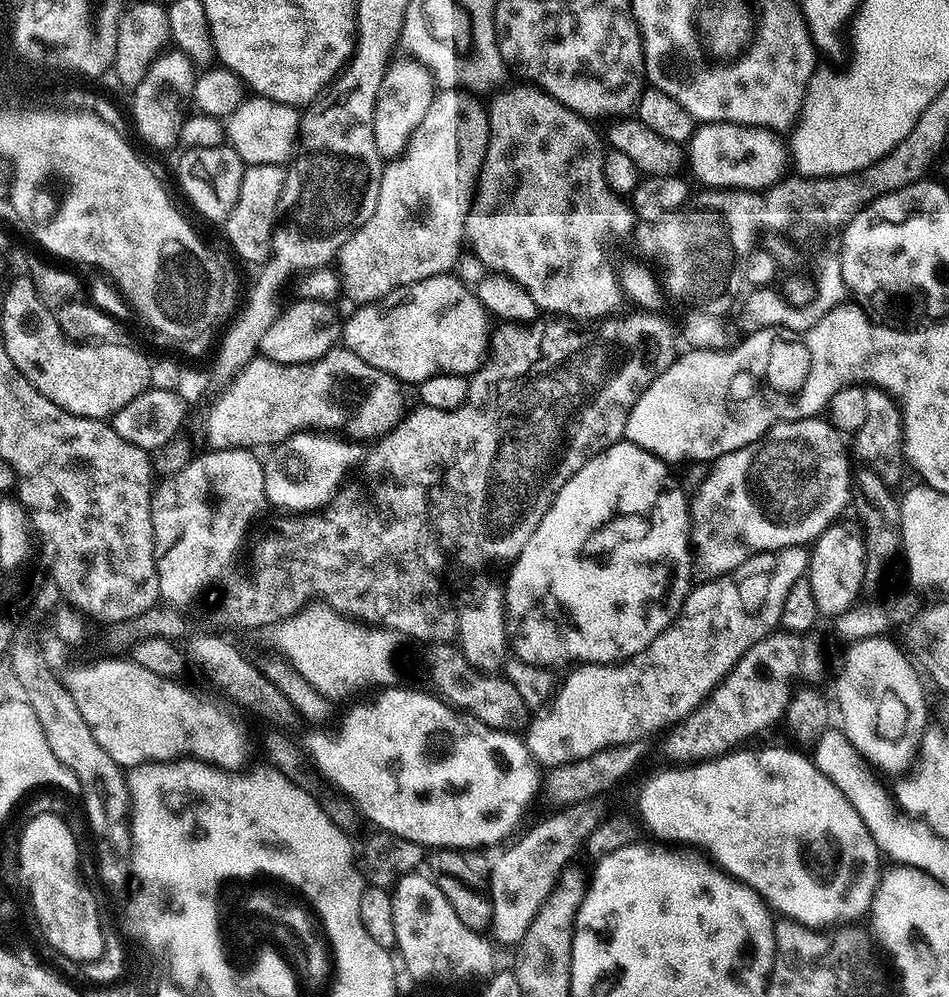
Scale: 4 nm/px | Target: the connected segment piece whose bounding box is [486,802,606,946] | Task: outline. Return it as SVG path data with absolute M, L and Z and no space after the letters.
M596 802L569 804L566 808L553 811L553 816L538 821L525 836L517 835L507 845L509 848L493 862L492 873L487 873L486 883L492 899L490 936L497 945L515 946L520 943L534 920L534 914L538 912L538 906L542 906L556 885L562 869L575 861L572 859L582 852L590 834L594 834L594 830L604 823L606 812L598 805Z

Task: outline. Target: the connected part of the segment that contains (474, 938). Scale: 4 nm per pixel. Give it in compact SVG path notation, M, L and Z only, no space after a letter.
M411 872L396 883L391 894L394 902L395 951L403 971L405 968L416 980L464 980L467 976L487 978L492 975L493 945L489 937L462 926L454 914L454 908L443 897L442 890L434 886L427 874Z

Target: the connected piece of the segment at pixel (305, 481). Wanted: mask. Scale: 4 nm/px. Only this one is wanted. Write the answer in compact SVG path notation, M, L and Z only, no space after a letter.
M297 434L275 445L263 461L266 501L276 508L289 508L295 514L311 514L329 503L340 491L342 479L352 460L351 443L331 444L324 434Z

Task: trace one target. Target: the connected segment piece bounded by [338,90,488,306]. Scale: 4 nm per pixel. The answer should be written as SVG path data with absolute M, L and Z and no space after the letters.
M467 90L448 91L452 92L437 91L430 110L426 110L426 118L418 122L403 152L385 163L374 214L340 247L338 273L342 292L353 300L353 305L373 304L402 286L431 276L443 276L455 269L452 267L460 256L460 243L463 245L466 240L466 218L488 149L488 109Z

